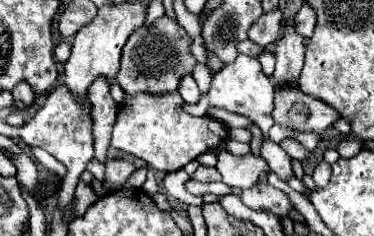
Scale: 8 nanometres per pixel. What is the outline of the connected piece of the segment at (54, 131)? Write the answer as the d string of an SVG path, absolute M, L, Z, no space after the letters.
M56 85L56 87L48 93L44 107L42 107L34 117L30 117L30 121L28 121L24 127L20 127L20 137L18 137L18 139L22 139L22 141L28 143L28 145L38 145L38 147L46 149L50 155L54 155L58 161L62 161L62 163L66 165L68 173L66 173L66 179L62 179L62 185L60 185L60 191L58 191L58 205L64 209L64 213L66 213L66 217L68 217L66 205L70 203L70 199L72 199L72 195L74 195L74 189L76 189L76 185L78 185L78 181L80 181L82 171L86 169L88 161L94 157L92 103L90 103L90 99L78 99L68 87L64 87L64 85Z

